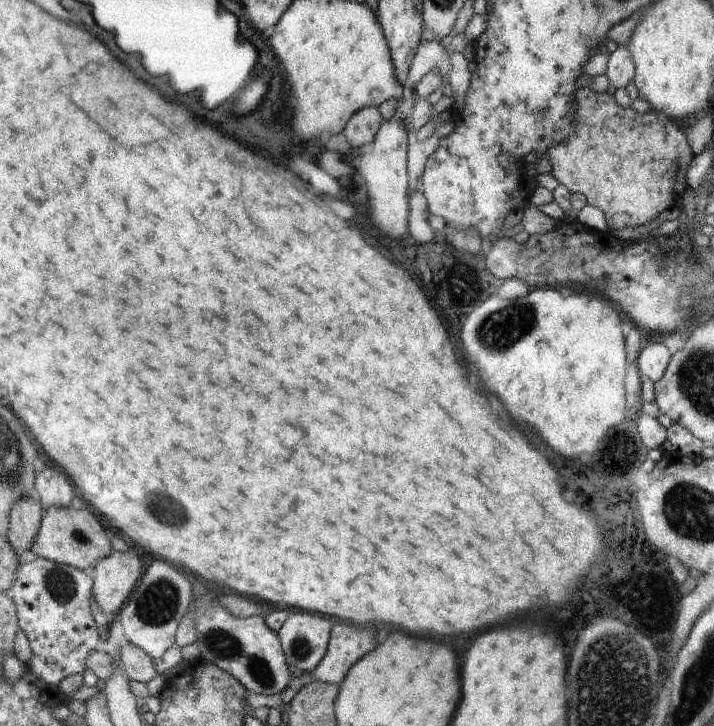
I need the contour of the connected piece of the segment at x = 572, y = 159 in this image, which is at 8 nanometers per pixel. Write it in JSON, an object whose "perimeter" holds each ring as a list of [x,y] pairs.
{"perimeter":[[[589,87],[578,88],[570,105],[574,106],[572,136],[566,142],[548,148],[545,153],[552,164],[551,174],[559,184],[566,186],[571,194],[582,194],[587,205],[602,210],[611,230],[646,226],[664,210],[676,207],[687,187],[687,170],[694,156],[682,129],[658,110],[639,114],[630,107],[619,106],[614,96],[595,92]]]}

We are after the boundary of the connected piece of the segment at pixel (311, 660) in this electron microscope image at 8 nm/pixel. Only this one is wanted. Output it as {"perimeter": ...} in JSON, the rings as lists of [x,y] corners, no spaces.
{"perimeter":[[[294,612],[277,632],[286,660],[296,673],[312,673],[327,653],[332,622],[310,612]]]}

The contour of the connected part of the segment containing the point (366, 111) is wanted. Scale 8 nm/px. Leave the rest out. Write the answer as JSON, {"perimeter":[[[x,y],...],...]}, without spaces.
{"perimeter":[[[366,107],[350,117],[343,134],[352,147],[361,147],[374,141],[382,124],[383,119],[378,107]]]}

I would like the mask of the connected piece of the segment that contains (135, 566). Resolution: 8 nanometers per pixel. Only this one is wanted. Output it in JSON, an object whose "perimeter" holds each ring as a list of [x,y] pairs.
{"perimeter":[[[131,548],[131,551],[126,553],[112,550],[112,552],[105,559],[102,559],[90,572],[93,580],[91,595],[94,598],[94,602],[98,604],[98,608],[100,608],[110,620],[117,616],[119,610],[129,599],[132,590],[134,590],[134,587],[138,584],[143,574],[146,562],[140,562],[140,560],[138,560],[138,554],[140,554],[140,551],[136,548]]]}

